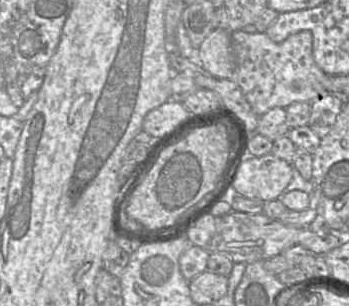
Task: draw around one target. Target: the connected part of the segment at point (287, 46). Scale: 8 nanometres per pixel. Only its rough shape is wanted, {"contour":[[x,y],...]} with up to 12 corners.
{"contour":[[307,30],[281,43],[230,32],[253,111],[327,95]]}

